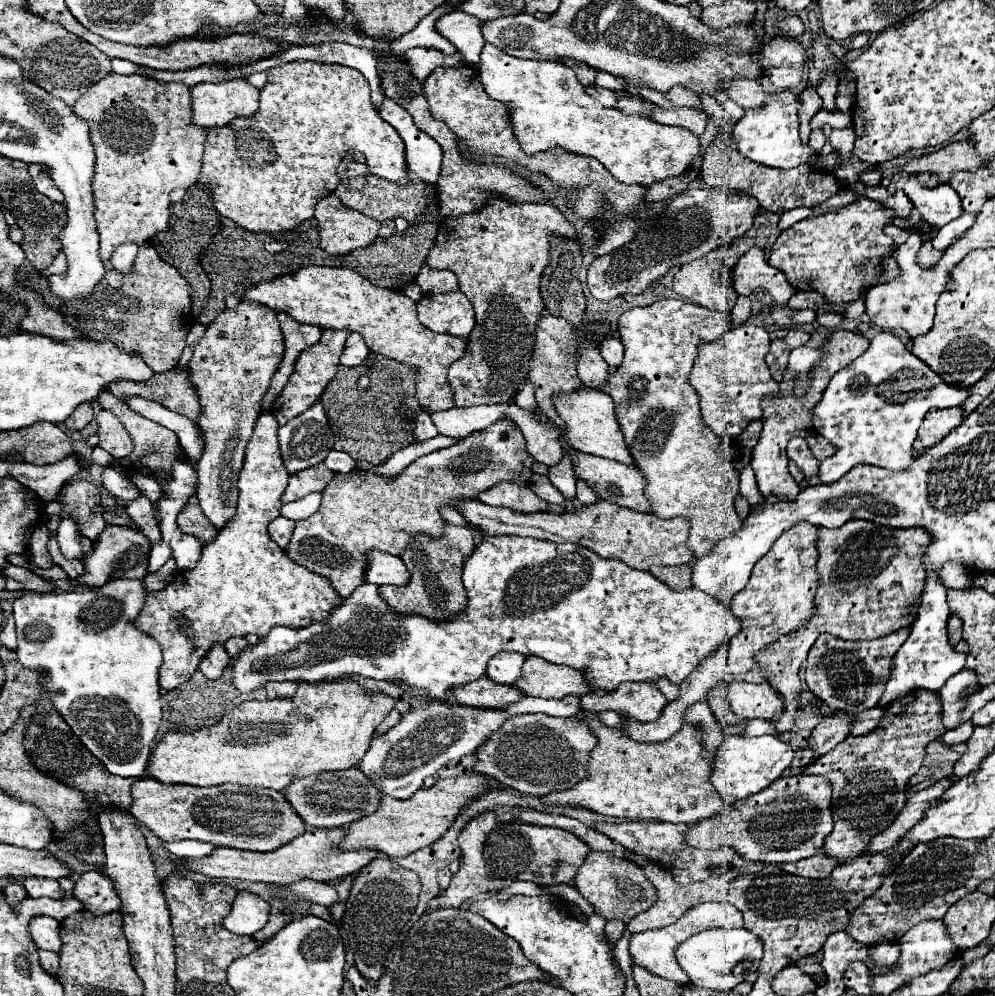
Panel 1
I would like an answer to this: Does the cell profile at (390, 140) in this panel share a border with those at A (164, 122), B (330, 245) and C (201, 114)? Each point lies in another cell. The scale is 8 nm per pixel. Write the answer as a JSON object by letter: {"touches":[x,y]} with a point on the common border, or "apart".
{"A":{"touches":[201,157]},"B":{"touches":[319,201]},"C":{"touches":[240,116]}}

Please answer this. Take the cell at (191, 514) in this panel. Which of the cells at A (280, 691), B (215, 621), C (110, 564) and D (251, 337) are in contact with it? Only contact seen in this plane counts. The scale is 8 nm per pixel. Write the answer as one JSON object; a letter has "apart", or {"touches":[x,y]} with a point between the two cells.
{"A":"apart","B":{"touches":[213,539]},"C":"apart","D":{"touches":[204,514]}}

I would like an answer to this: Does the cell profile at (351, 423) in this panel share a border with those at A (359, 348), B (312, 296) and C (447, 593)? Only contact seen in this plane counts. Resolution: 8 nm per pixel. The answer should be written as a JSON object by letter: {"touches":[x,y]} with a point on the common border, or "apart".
{"A":{"touches":[351,366]},"B":{"touches":[404,364]},"C":"apart"}

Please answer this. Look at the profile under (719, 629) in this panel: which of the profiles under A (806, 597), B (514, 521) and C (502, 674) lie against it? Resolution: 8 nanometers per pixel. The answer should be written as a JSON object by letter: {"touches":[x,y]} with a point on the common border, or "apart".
{"A":{"touches":[741,622]},"B":{"touches":[575,544]},"C":{"touches":[502,652]}}

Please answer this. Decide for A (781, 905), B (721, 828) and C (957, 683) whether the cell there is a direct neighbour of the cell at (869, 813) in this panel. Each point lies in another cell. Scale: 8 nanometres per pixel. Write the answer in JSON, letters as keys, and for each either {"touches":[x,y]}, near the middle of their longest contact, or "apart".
{"A":{"touches":[853,861]},"B":{"touches":[830,803]},"C":{"touches":[940,711]}}

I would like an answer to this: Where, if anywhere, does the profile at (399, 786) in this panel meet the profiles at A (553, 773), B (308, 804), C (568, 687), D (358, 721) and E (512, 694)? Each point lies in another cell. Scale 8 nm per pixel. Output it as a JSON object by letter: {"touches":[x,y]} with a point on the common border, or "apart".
{"A":{"touches":[519,715]},"B":{"touches":[369,780]},"C":{"touches":[552,698]},"D":{"touches":[365,752]},"E":{"touches":[486,709]}}

